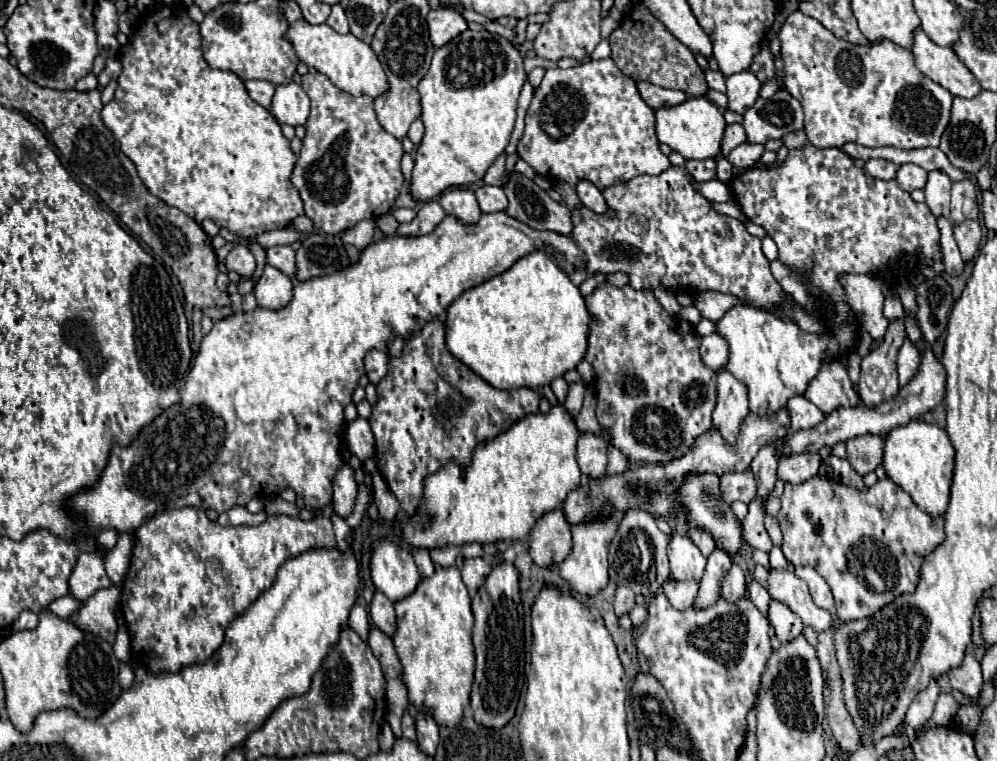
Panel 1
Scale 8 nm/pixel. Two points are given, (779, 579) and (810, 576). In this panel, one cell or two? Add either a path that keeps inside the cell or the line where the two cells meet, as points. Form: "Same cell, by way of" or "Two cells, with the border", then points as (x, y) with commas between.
Two cells, with the border (795, 572), (796, 576), (808, 585), (814, 604), (834, 616)

